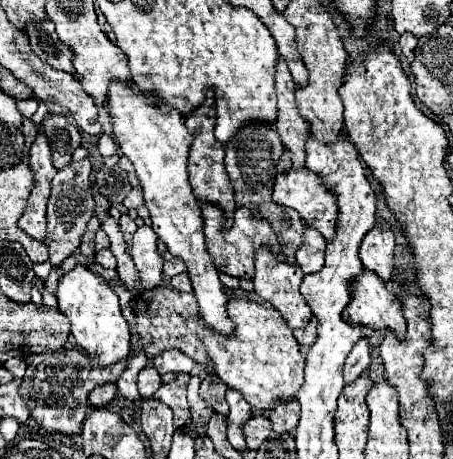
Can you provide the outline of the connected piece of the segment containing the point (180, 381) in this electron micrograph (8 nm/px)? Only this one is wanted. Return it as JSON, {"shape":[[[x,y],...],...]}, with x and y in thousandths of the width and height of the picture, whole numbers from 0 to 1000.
{"shape":[[[366,813],[358,817],[358,843],[340,856],[340,869],[362,874],[384,895],[384,935],[397,939],[419,913],[419,887],[411,874],[415,813]]]}

